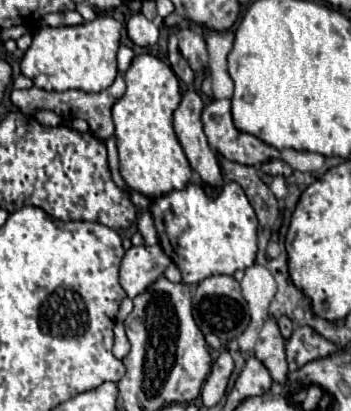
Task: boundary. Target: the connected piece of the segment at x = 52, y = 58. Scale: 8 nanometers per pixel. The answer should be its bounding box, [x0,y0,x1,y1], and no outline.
[21,16,121,92]

